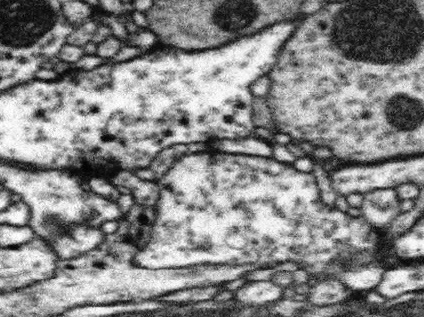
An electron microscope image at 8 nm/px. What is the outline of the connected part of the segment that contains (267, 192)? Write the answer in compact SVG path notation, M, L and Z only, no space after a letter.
M215 151L209 152L192 152L187 153L177 159L172 165L171 169L159 179L161 184L160 199L157 201L157 225L153 229L153 237L149 244L136 257L137 264L147 266L149 269L159 269L161 266L173 266L174 268L183 266L192 266L197 264L218 264L218 263L245 263L245 262L259 262L264 264L266 261L299 261L307 271L317 273L318 279L323 279L329 275L335 274L341 280L345 280L345 284L351 286L356 292L363 290L373 290L376 285L382 280L385 265L382 263L375 263L375 265L367 265L367 267L359 267L355 271L342 271L340 264L330 265L330 261L337 256L341 256L339 261L343 261L349 254L372 248L378 242L378 233L373 231L366 221L361 217L353 219L349 214L336 209L327 209L324 203L321 202L321 189L319 189L319 181L313 173L299 173L293 165L289 165L289 161L275 161L273 157L253 157L249 155L229 155L229 153L221 153Z

